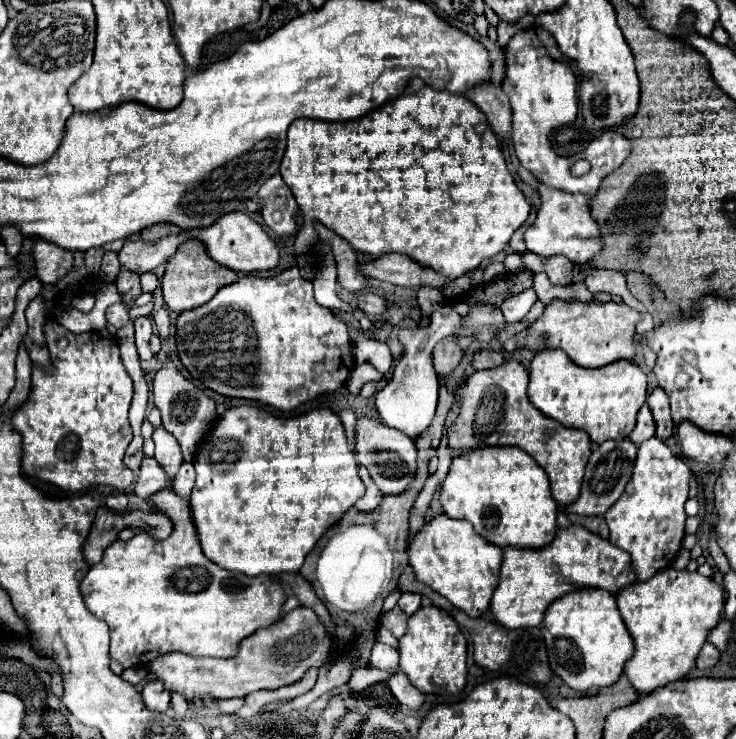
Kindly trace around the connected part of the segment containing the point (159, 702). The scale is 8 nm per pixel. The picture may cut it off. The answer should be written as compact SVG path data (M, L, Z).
M148 680L142 690L142 698L146 708L154 712L166 712L170 708L170 692L164 690L160 680Z

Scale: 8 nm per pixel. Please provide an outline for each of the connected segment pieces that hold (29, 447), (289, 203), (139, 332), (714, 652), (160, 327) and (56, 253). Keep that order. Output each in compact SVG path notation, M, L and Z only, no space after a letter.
M56 320L46 324L46 346L56 366L52 374L44 374L32 368L32 388L28 400L12 418L14 430L22 434L22 470L30 478L38 478L66 492L84 492L90 488L126 490L134 482L132 470L122 462L128 444L132 442L132 428L128 422L128 410L134 394L132 378L126 372L118 344L102 338L98 332L74 334Z
M274 174L258 192L260 212L270 230L278 236L294 236L298 232L298 204L280 174Z
M140 316L134 320L134 330L136 330L136 346L138 346L138 356L140 360L150 360L152 352L148 348L148 340L152 336L152 320L150 316Z
M706 642L706 644L702 646L702 652L698 654L698 660L696 660L696 666L698 666L698 668L710 668L710 666L714 666L714 664L718 662L718 656L720 656L718 648L716 648L714 644Z
M160 308L158 312L154 312L154 324L156 324L156 330L160 334L162 340L168 340L170 338L170 316L164 308Z
M34 240L32 254L36 260L36 276L42 284L54 284L72 268L72 252L66 252L56 244L46 244L46 240Z

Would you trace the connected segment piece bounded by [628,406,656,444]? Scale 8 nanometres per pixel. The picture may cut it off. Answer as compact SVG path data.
M644 406L640 412L638 412L638 422L636 422L636 428L632 430L632 434L628 436L634 444L642 444L644 440L648 438L654 438L656 436L656 424L654 424L654 418L652 418L652 412L648 406Z

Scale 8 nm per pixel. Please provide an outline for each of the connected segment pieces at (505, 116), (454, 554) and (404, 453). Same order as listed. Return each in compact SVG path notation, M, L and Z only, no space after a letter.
M484 84L480 88L474 88L466 94L488 118L488 124L492 126L494 134L500 140L512 138L512 112L506 94L498 84Z
M446 514L426 520L424 526L408 540L406 554L418 582L442 594L468 616L478 618L488 608L490 596L498 584L502 550L496 544L482 540L470 522L450 520Z
M360 418L356 422L356 452L358 452L358 462L368 468L376 486L388 496L402 494L416 478L418 448L414 440L396 428L388 428L380 424L378 420Z

